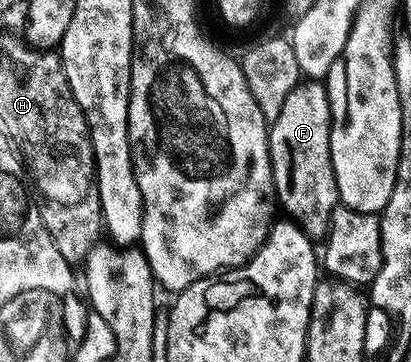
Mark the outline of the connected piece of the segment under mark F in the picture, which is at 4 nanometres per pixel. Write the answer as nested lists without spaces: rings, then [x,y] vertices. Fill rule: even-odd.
[[[318,80],[299,81],[298,86],[292,88],[284,100],[280,116],[269,123],[268,129],[277,205],[287,205],[285,217],[295,222],[311,240],[325,239],[330,232],[332,212],[340,205],[336,172],[332,168],[330,101],[325,85]],[[306,178],[314,178],[314,202],[298,202],[306,190]]]

